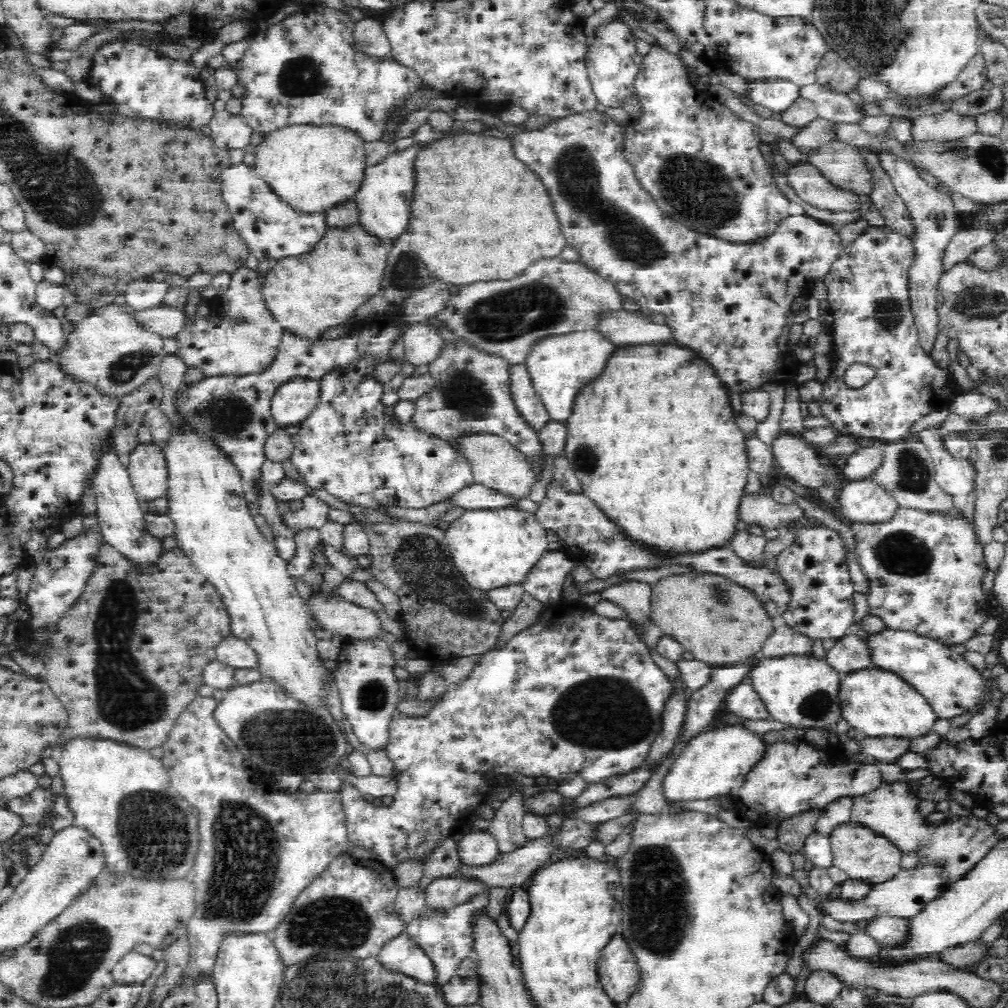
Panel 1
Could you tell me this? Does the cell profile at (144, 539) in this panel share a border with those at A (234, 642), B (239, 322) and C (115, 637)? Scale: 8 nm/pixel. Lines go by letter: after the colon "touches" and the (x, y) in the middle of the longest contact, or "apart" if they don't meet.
A: apart
B: apart
C: touches (113, 547)

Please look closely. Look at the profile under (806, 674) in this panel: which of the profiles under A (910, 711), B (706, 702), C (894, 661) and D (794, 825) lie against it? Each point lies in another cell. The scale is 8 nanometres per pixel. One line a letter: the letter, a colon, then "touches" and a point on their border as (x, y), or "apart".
A: touches (839, 697)
B: touches (750, 669)
C: apart
D: apart

